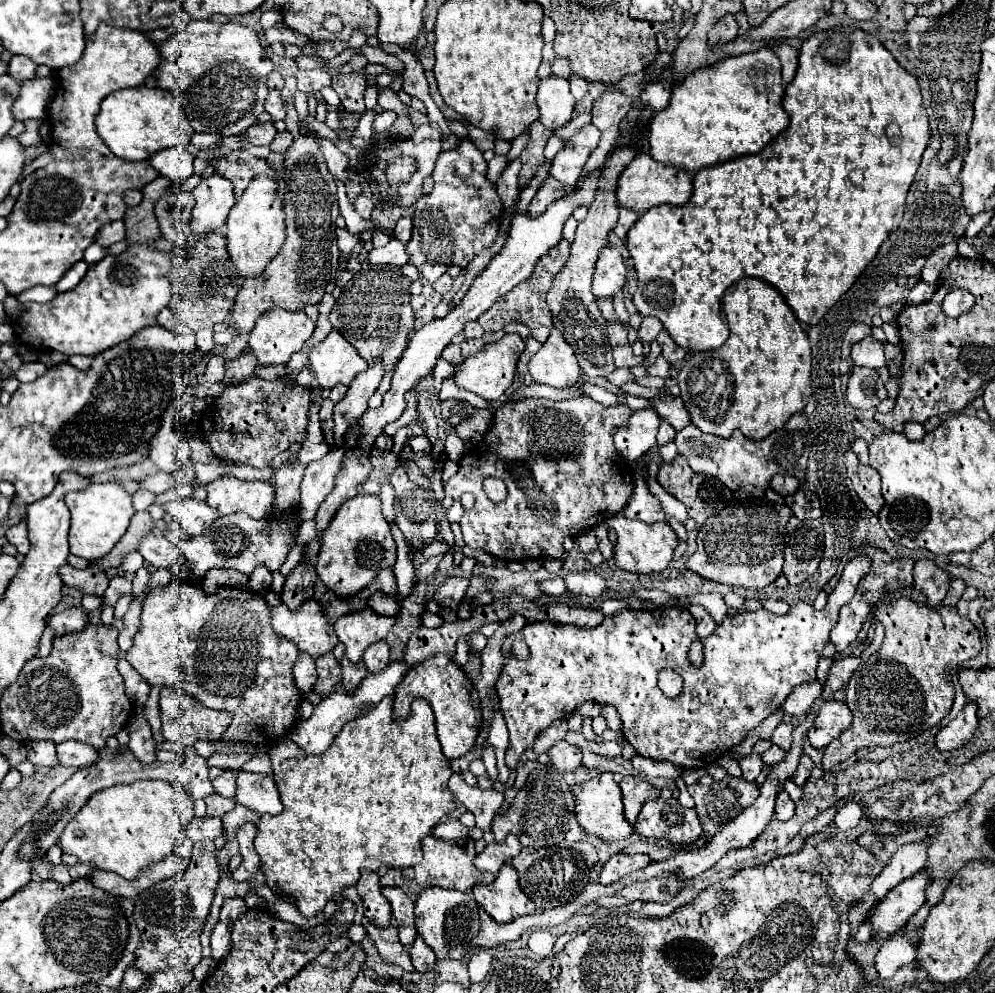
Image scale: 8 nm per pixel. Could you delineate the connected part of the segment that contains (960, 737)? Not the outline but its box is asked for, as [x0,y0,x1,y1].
[936,701,978,751]

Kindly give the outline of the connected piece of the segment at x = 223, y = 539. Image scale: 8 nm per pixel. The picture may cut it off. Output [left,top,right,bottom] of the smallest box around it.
[182,513,296,577]

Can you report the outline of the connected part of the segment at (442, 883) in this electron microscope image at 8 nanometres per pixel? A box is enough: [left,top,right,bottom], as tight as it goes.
[380,835,480,897]

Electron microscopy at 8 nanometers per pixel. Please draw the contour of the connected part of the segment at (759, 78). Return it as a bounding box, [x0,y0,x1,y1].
[650,47,790,173]

